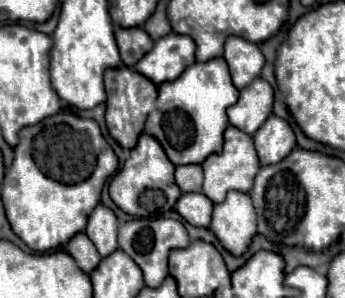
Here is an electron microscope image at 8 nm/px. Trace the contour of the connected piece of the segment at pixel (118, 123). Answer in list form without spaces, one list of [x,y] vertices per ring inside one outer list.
[[[116,68],[116,70],[106,70],[104,74],[104,84],[106,84],[106,126],[108,126],[108,134],[122,146],[122,148],[134,148],[138,136],[142,134],[146,116],[156,108],[156,98],[158,98],[158,88],[144,78],[142,74],[138,74],[132,68]]]

